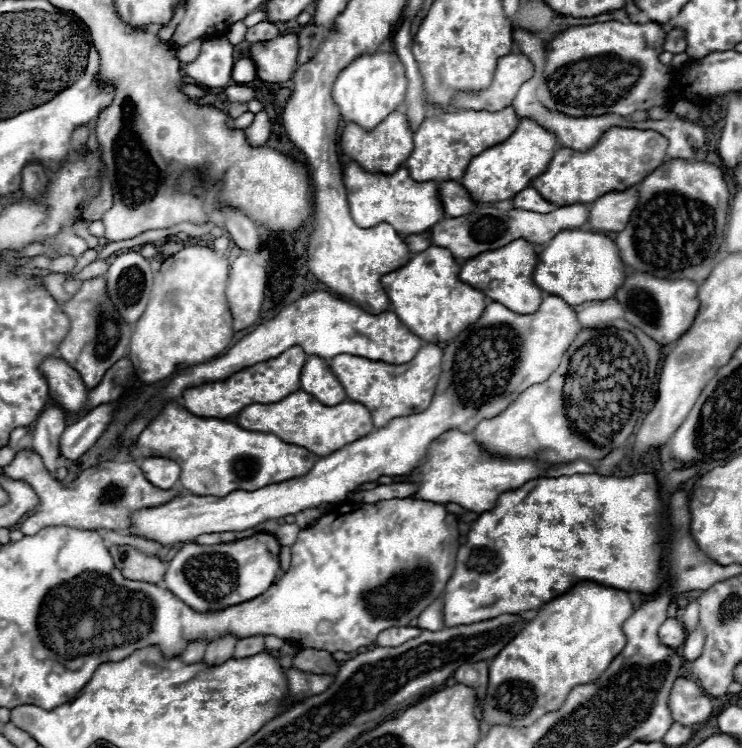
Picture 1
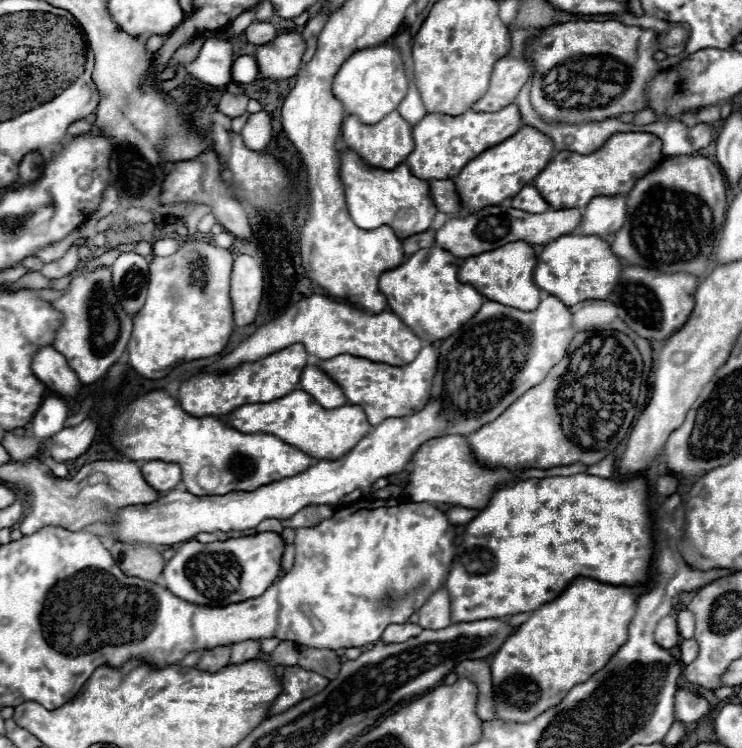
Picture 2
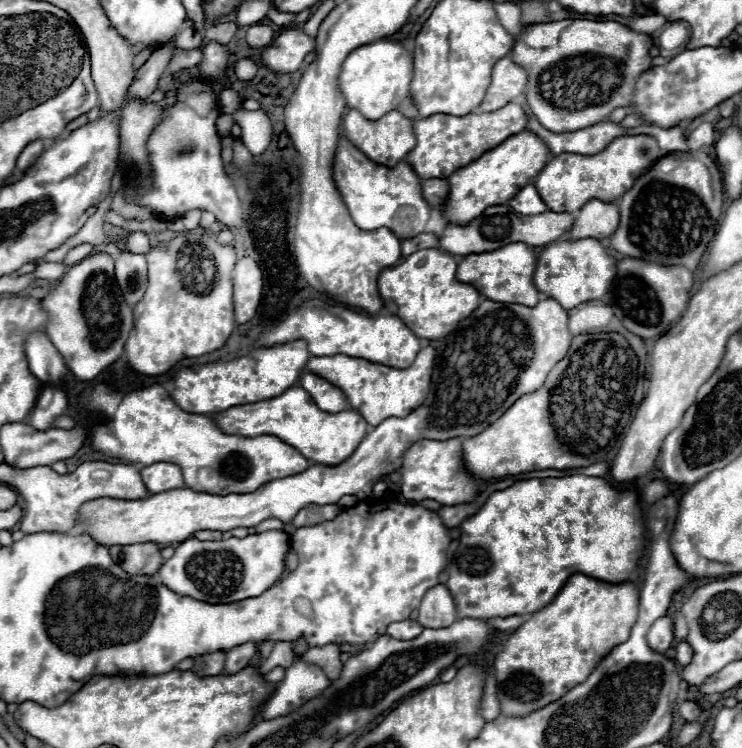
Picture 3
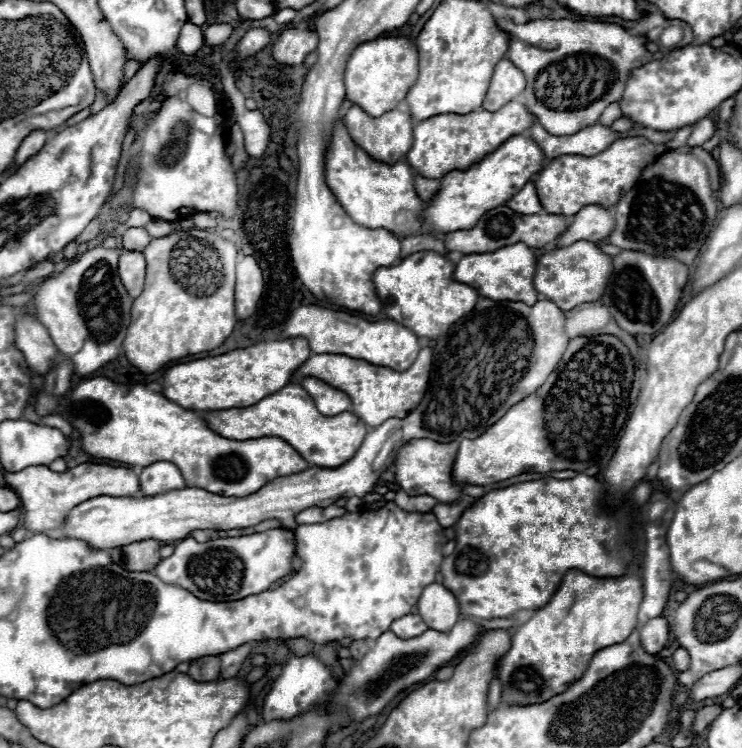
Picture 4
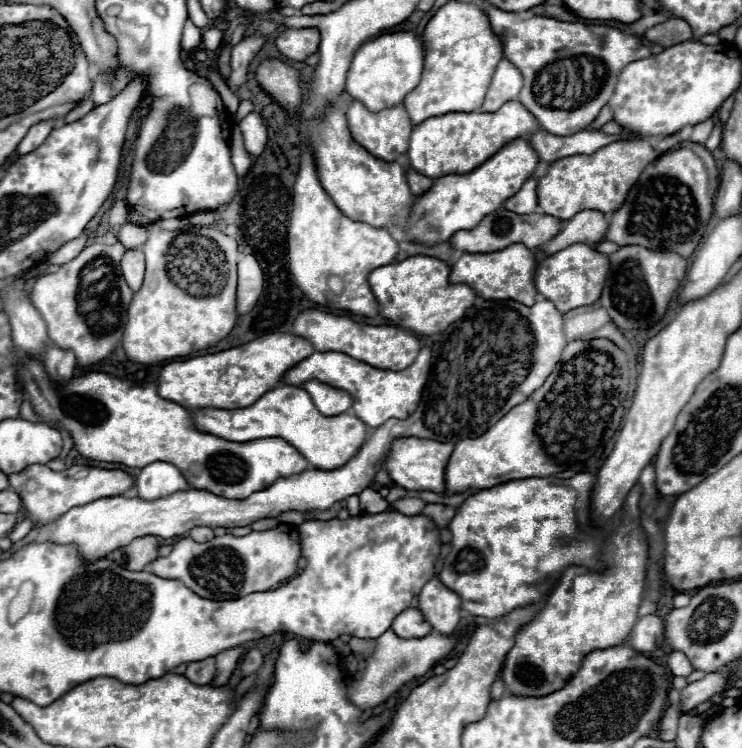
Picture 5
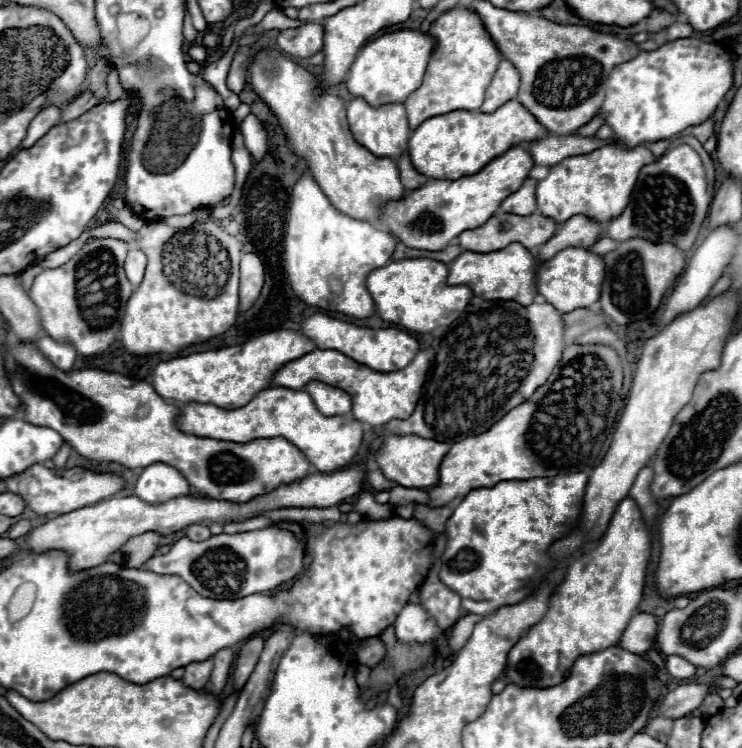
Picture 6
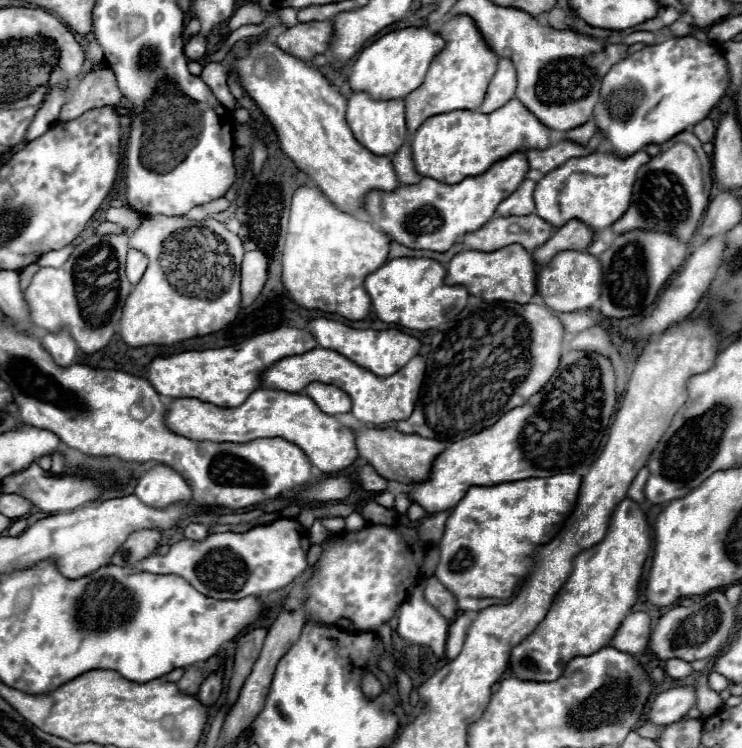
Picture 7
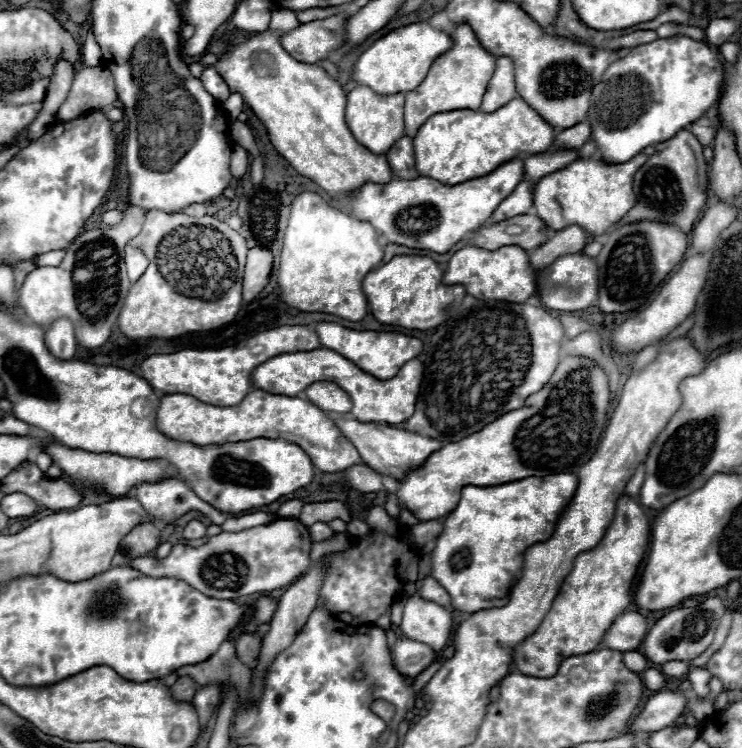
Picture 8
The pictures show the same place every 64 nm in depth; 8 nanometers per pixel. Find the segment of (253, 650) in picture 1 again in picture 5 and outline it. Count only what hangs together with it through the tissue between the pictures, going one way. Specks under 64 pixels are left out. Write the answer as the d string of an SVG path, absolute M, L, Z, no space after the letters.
M236 646L236 648L230 648L230 650L220 652L220 654L214 656L218 668L216 668L216 676L212 680L212 686L224 686L230 680L232 672L236 670L236 666L242 660L244 652L246 652L244 646Z

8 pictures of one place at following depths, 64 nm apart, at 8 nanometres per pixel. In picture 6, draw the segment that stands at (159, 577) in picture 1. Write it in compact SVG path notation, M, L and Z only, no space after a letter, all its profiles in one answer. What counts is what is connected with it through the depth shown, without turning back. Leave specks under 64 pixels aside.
M144 532L140 536L130 538L118 552L110 556L114 564L120 564L122 568L140 568L146 560L150 560L160 546L160 534L156 532Z

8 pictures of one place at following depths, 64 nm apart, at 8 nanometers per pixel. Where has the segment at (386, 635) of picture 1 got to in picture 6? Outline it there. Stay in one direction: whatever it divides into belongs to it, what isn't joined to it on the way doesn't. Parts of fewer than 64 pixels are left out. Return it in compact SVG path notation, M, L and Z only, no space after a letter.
M406 604L394 620L396 638L402 642L428 642L442 638L442 630L420 604Z

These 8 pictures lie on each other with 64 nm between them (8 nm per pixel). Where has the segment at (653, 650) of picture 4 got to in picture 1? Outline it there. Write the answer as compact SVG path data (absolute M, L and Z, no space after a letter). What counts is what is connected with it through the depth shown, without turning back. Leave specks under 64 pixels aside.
M668 618L668 620L660 626L660 630L658 630L660 642L666 644L666 646L670 646L670 648L680 648L680 646L686 642L686 636L688 636L688 634L686 634L682 622L676 620L676 618Z

